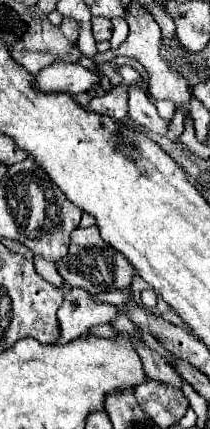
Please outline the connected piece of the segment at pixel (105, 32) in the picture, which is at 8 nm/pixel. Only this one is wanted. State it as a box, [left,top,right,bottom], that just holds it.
[91,17,111,41]

